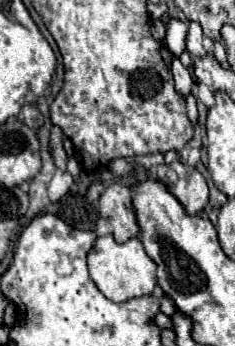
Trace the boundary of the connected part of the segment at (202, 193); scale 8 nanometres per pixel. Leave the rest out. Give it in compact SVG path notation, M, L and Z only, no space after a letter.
M173 161L169 165L159 165L155 171L157 171L157 179L161 181L167 175L167 171L175 171L179 181L171 187L173 195L181 201L181 205L189 215L197 215L203 211L203 207L209 201L209 189L205 177L195 167L189 167L181 161Z

